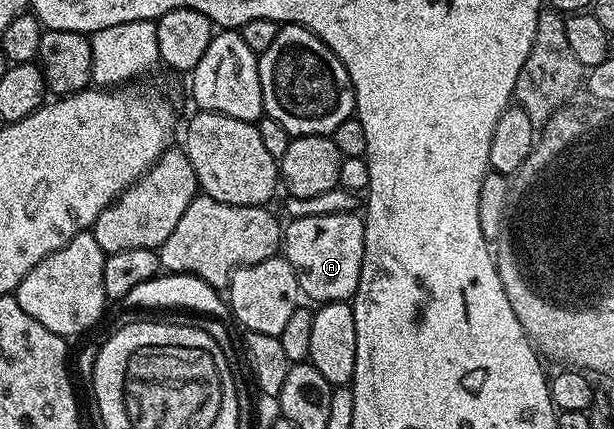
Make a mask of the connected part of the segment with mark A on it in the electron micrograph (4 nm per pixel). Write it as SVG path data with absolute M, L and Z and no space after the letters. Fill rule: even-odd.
M354 212L305 216L290 220L282 234L281 251L296 270L298 290L303 297L318 300L319 305L349 301L360 282L360 266L364 262L363 217Z

